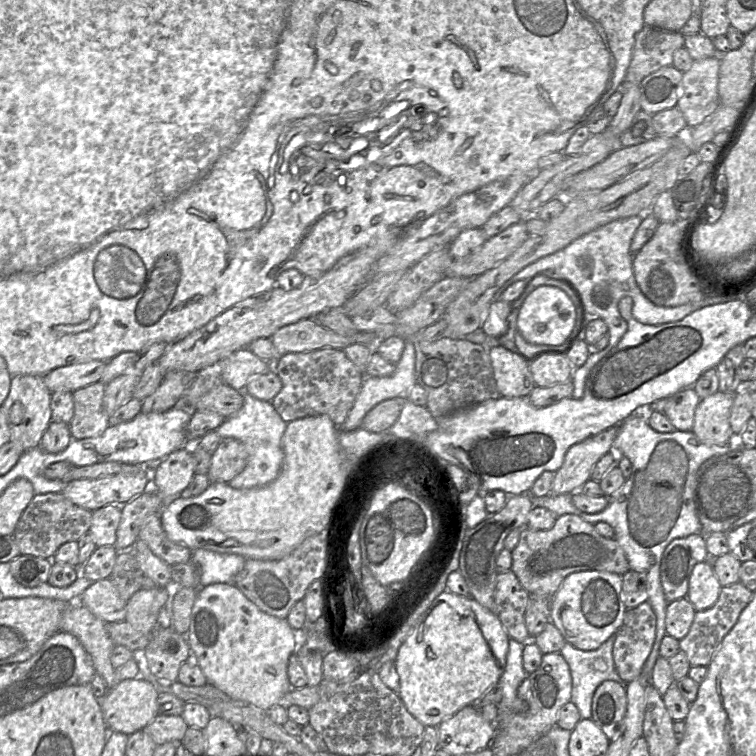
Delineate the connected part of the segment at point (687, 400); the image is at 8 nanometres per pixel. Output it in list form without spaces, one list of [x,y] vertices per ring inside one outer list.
[[[684,388],[675,395],[663,399],[667,399],[663,413],[675,429],[692,431],[695,410],[701,400],[694,388]]]

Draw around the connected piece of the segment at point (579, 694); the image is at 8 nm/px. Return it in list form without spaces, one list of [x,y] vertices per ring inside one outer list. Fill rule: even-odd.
[[[611,636],[598,649],[583,651],[566,642],[560,651],[569,665],[572,678],[570,702],[579,710],[581,719],[592,718],[592,699],[602,682],[612,680],[626,689],[627,683],[615,669],[614,643],[615,636]]]

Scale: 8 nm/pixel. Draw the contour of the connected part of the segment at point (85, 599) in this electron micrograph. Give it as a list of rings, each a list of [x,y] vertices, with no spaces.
[[[108,578],[93,582],[80,596],[78,603],[85,606],[96,617],[106,623],[125,621],[127,602],[120,597],[118,591]]]

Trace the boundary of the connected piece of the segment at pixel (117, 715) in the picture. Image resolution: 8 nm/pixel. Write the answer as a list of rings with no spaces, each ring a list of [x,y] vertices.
[[[144,678],[118,681],[98,699],[106,727],[126,735],[142,730],[159,714],[158,696]]]

